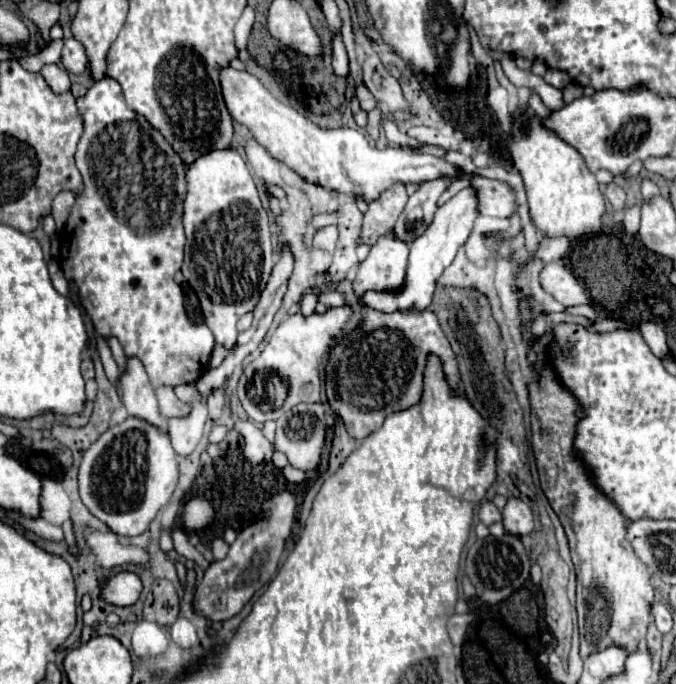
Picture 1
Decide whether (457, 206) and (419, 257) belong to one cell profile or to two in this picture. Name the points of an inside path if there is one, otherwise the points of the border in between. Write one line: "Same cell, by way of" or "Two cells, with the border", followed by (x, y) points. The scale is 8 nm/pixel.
Same cell, by way of (438, 234)

